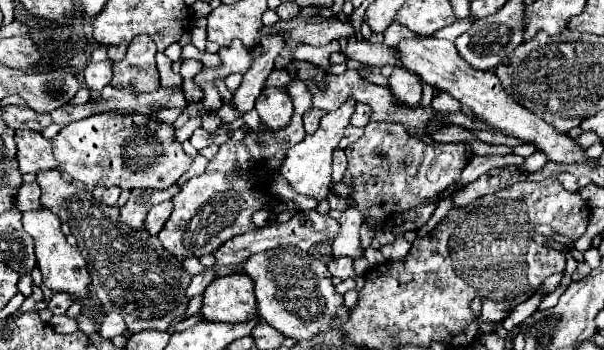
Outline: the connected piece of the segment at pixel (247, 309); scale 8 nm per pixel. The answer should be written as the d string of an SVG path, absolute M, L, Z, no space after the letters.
M247 274L219 276L203 292L199 316L207 322L245 322L255 314L253 282Z

